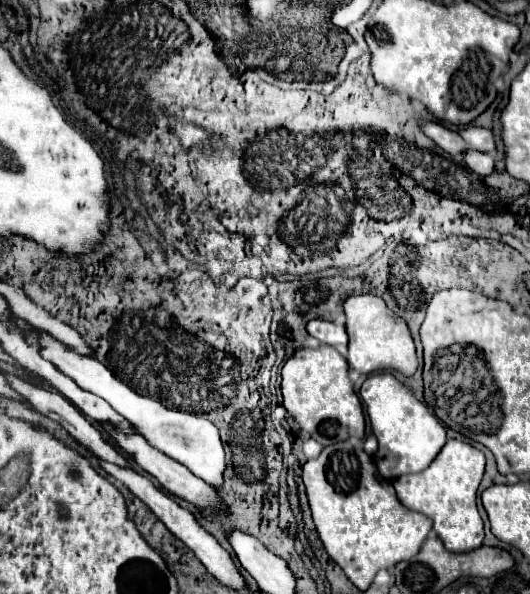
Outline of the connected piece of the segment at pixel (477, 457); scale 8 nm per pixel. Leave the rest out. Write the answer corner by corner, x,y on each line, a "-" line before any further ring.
448,439
448,443
438,453
438,457
430,463
430,467
426,467
420,473
402,475
394,481
398,499
406,507
430,517
432,529
428,535
433,534
434,523
434,531
442,539
444,547
452,553
472,551
482,545
484,523
476,507
476,491
484,475
484,465
486,459
480,449
458,439

